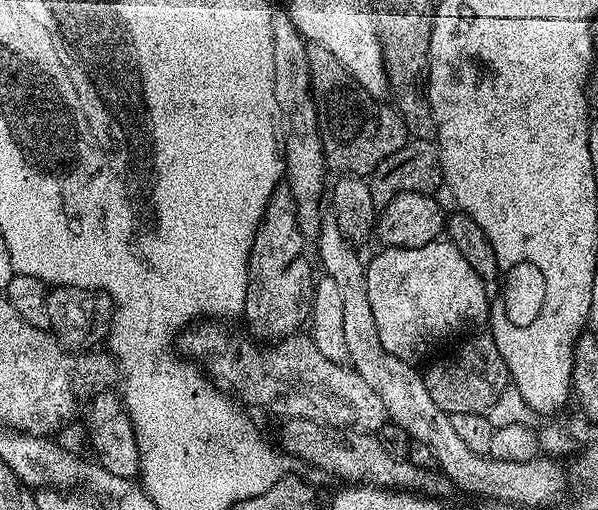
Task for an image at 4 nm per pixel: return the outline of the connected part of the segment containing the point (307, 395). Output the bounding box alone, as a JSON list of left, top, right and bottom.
[180,322,388,434]

